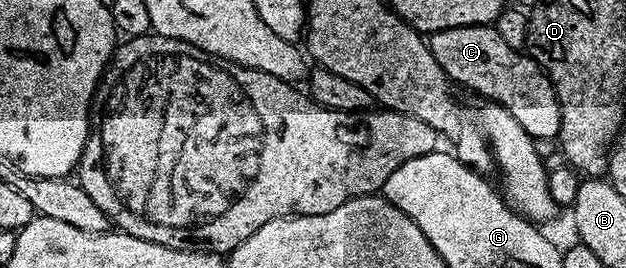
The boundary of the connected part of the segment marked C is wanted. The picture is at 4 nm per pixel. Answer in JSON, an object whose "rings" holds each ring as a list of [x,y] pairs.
{"rings":[[[493,26],[440,31],[429,36],[428,44],[450,81],[483,95],[483,100],[506,107],[508,113],[512,113],[512,117],[516,117],[516,121],[520,121],[520,125],[524,125],[526,132],[536,141],[558,139],[562,114],[550,78],[529,54],[510,48]]]}

